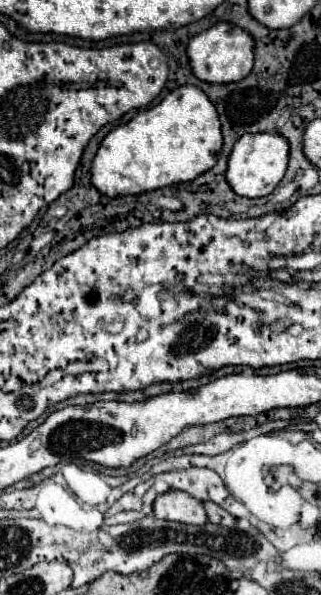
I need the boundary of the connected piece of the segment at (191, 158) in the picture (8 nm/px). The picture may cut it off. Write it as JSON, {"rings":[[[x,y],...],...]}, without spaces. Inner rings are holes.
{"rings":[[[194,85],[170,91],[162,103],[140,111],[126,125],[114,127],[100,143],[92,161],[92,185],[106,197],[140,195],[196,179],[216,165],[222,149],[222,131],[214,105]]]}

